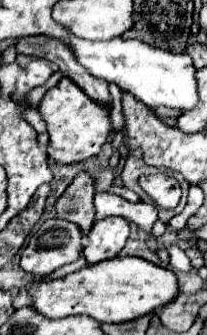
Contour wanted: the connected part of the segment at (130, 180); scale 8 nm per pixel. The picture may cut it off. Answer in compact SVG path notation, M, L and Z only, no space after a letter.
M129 154L127 160L125 160L125 166L123 166L123 172L121 172L121 180L123 180L123 186L129 188L129 190L135 190L135 192L141 196L143 202L153 202L153 200L141 190L141 186L139 186L137 180L139 180L143 174L157 174L157 172L161 172L161 170L151 168L151 166L145 166L141 156Z

